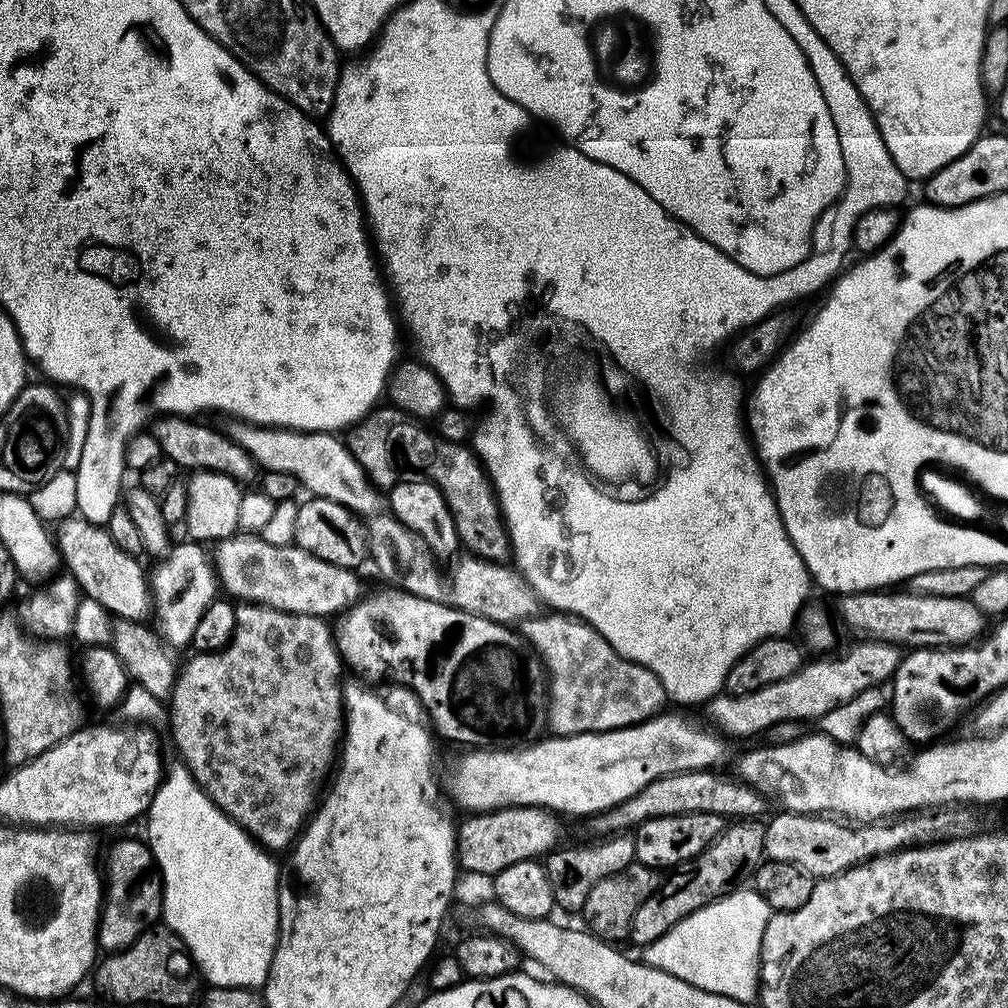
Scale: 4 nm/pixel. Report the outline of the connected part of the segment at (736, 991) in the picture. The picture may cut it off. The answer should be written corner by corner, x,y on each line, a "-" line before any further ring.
744,891
731,892
675,924
665,936
647,945
647,963
702,990
751,1005
760,986
762,934
768,925
770,909
756,891

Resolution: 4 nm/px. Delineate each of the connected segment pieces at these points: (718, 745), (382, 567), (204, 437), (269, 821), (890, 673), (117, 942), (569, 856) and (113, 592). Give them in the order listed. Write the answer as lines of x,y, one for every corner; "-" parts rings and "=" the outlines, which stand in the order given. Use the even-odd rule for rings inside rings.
667,712
613,732
553,735
552,740
541,738
517,749
461,751
464,753
448,772
447,795
449,792
453,802
468,814
528,805
556,814
565,812
568,816
591,818
597,812
626,802
626,798
638,794
638,790
650,786
660,776
715,769
724,756
725,741
703,723
695,724
684,716
=
376,513
369,517
368,537
369,559
371,563
374,562
381,576
392,583
389,585
426,598
428,601
451,602
453,607
461,608
464,612
490,617
492,621
500,623
515,624
516,621
519,623
539,613
539,597
524,577
509,565
491,563
471,554
464,554
464,557
461,555
454,562
457,563
452,572
449,590
443,576
436,570
434,564
436,562
430,558
421,562
418,554
420,548
415,535
398,523
391,513
=
167,416
157,419
152,433
160,444
161,453
179,466
179,469
226,473
238,482
255,479
255,460
244,448
238,446
231,437
225,438
216,430
204,426
199,421
181,416
=
239,603
235,612
234,638
221,652
195,653
193,660
185,668
183,666
179,669
170,697
172,740
180,751
179,759
184,767
191,772
198,787
222,809
224,815
248,833
261,848
272,854
287,853
303,832
304,825
316,810
324,771
333,767
338,756
338,745
342,740
342,658
336,649
333,631
325,623
327,621
319,616
279,611
252,603
=
856,642
853,648
846,649
841,656
834,655
814,658
818,660
809,659
800,665
797,672
790,674
790,678
782,678
782,682
762,686
762,690
754,690
741,696
713,696
706,704
709,720
707,723
717,733
728,737
756,736
775,724
788,724
791,720
816,722
820,716
835,707
850,703
868,687
891,681
902,659
901,649
897,645
879,642
=
143,839
120,840
108,852
108,872
106,868
106,895
100,909
100,931
98,944
105,953
121,952
132,945
139,936
161,919
164,911
164,881
160,878
160,869
156,867
156,858
=
613,834
592,843
596,844
580,844
577,848
560,846
543,857
544,873
552,891
552,903
557,909
565,908
568,912
579,913
590,890
594,890
602,878
610,878
610,874
618,874
618,870
626,870
626,866
636,863
635,835
=
68,518
59,525
60,533
55,533
54,540
59,547
60,558
67,575
76,580
81,593
93,599
105,608
113,617
122,620
147,621
154,608
154,601
150,591
150,576
139,563
137,557
126,554
126,550
118,550
114,538
110,538
107,527
92,524
83,518

